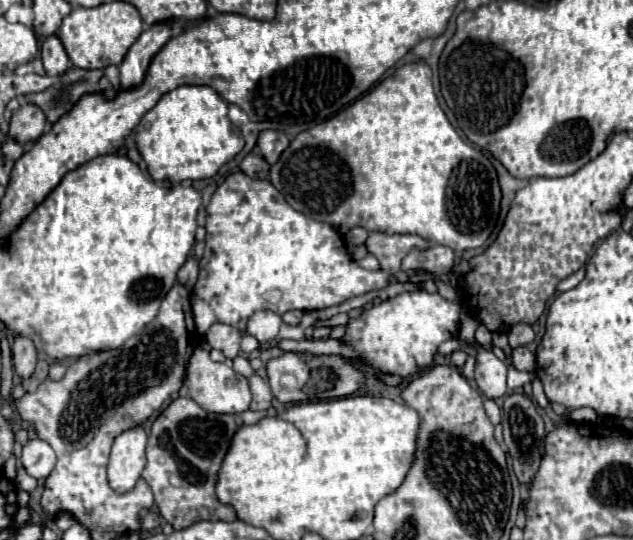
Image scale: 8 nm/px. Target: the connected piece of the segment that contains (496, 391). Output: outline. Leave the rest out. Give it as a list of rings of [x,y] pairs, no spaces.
[[[480,348],[476,354],[474,380],[486,398],[502,398],[506,394],[506,364],[494,356],[492,350]]]

